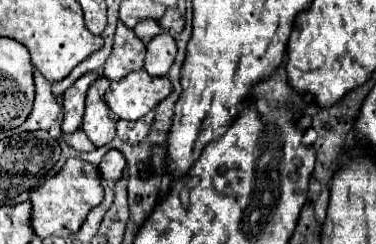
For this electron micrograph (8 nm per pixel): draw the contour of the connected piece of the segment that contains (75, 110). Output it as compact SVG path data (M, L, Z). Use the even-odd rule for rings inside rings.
M89 72L89 74L81 76L81 78L63 94L63 112L65 112L63 132L65 132L65 134L77 132L77 130L81 128L87 88L89 88L99 76L101 76L101 74L97 74L97 72Z

